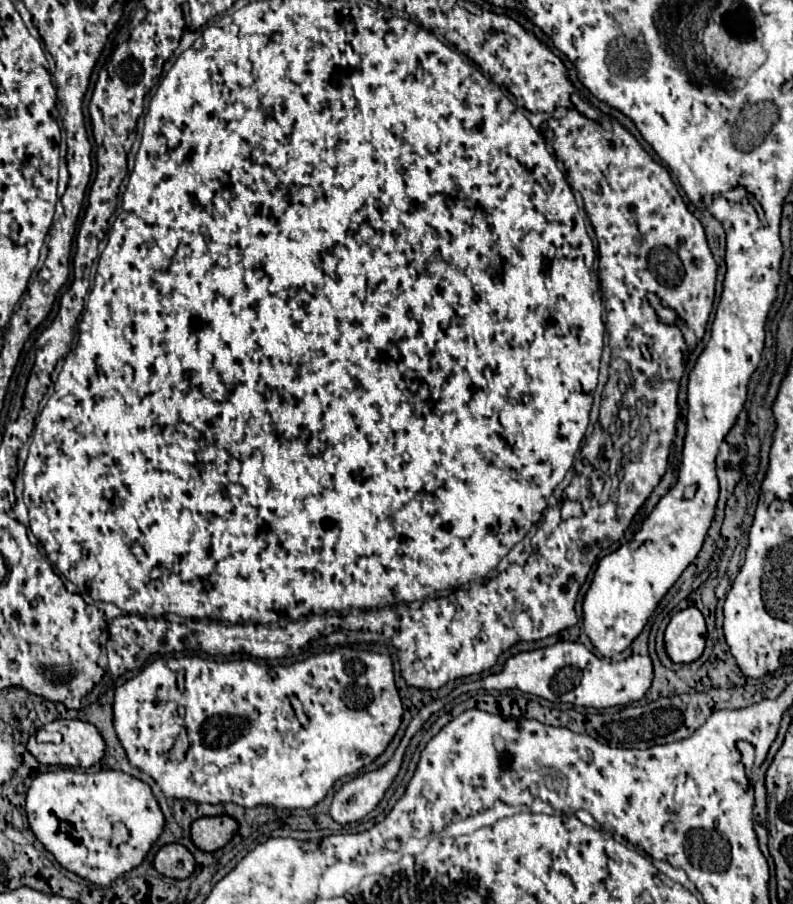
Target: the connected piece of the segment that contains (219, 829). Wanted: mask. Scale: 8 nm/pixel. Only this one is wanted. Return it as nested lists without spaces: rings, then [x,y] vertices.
[[[226,813],[216,817],[200,817],[192,823],[192,841],[202,851],[224,847],[238,831],[238,821]]]

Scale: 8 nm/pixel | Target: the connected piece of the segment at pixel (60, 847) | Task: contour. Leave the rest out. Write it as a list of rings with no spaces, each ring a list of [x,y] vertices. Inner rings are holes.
[[[58,769],[52,773],[38,775],[32,781],[26,795],[26,813],[28,813],[30,829],[34,831],[36,839],[56,857],[56,861],[68,871],[88,879],[94,885],[110,885],[124,873],[138,867],[146,859],[150,847],[158,841],[164,829],[164,815],[160,811],[160,805],[150,785],[128,773],[112,771],[112,769],[98,773]],[[116,821],[122,821],[130,829],[130,839],[122,845],[112,845],[112,825]]]

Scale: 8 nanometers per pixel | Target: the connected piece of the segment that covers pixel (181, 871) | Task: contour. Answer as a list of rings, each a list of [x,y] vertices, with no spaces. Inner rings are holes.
[[[170,843],[156,853],[154,867],[170,879],[186,879],[196,869],[196,861],[184,845]]]

